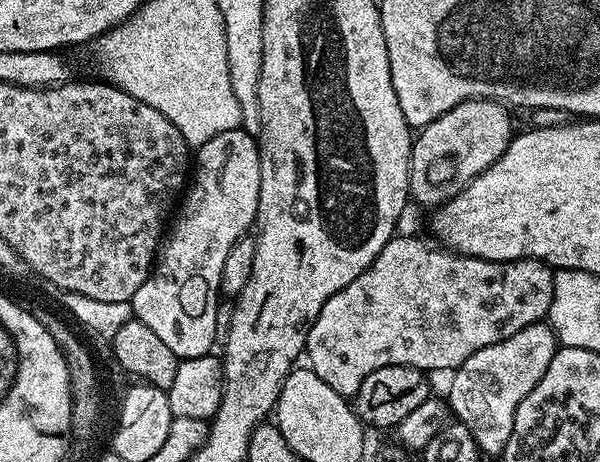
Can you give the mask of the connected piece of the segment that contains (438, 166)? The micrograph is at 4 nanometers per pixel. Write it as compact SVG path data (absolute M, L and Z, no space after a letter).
M466 100L418 129L411 146L410 199L435 210L468 188L511 145L517 132L511 115L512 109L498 100Z

